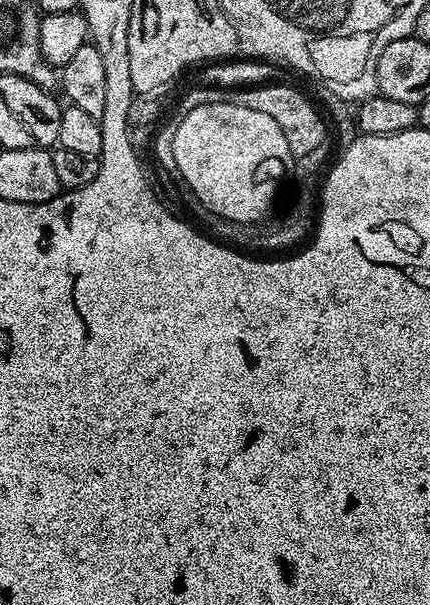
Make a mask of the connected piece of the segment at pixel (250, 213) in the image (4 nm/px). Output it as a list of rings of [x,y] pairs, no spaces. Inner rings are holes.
[[[204,103],[201,107],[187,111],[176,122],[174,131],[174,155],[179,173],[185,180],[184,188],[193,193],[207,210],[223,220],[235,223],[255,224],[264,222],[270,216],[269,208],[273,205],[273,193],[265,185],[257,185],[257,172],[268,161],[277,165],[290,164],[291,156],[287,140],[279,129],[279,124],[260,111],[239,107],[234,103]]]

